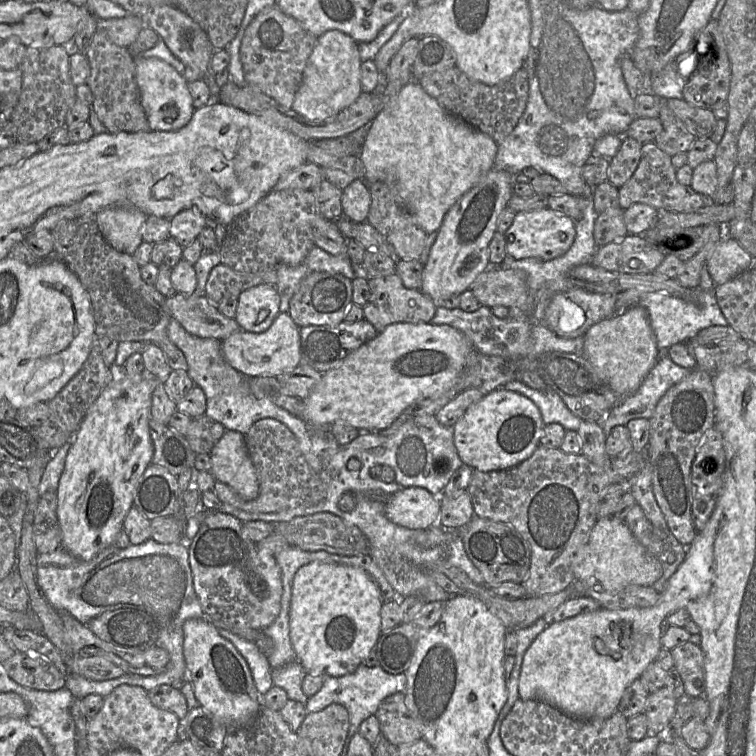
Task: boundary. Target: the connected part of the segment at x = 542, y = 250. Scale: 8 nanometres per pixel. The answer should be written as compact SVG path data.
M549 208L519 211L503 234L508 256L516 260L534 257L547 261L562 256L572 246L576 235L575 220Z

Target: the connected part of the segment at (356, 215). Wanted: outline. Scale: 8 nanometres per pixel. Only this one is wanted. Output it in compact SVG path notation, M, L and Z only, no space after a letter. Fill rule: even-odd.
M361 179L352 181L342 192L343 216L355 223L365 222L371 205L367 183Z

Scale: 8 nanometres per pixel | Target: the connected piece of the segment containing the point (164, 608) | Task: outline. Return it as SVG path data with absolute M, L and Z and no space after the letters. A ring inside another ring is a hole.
M203 509L184 523L184 540L179 543L159 543L153 538L126 548L111 545L89 561L74 557L63 547L54 552L38 554L38 584L48 601L59 612L73 616L88 624L104 612L119 608L137 608L153 617L159 628L157 647L165 649L170 661L167 669L154 676L124 674L105 681L92 681L69 673L66 687L74 698L83 699L90 694L108 696L116 687L124 684L140 686L146 691L163 684L179 687L187 680L187 668L183 654L183 624L192 618L205 618L200 601L195 593L189 564L188 545L198 533L204 518L211 510Z

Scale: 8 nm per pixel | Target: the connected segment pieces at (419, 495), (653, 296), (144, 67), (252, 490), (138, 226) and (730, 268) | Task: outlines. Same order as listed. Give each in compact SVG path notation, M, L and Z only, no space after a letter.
M406 487L385 503L386 517L396 525L416 530L437 524L441 511L438 496L421 487Z
M695 288L694 291L695 300L684 300L664 291L645 293L639 299L637 305L643 306L648 312L660 357L667 355L668 349L673 345L692 340L703 329L728 324L717 303L713 289L700 290Z
M137 56L134 63L141 104L151 131L177 131L185 127L195 110L185 78L174 67L155 57Z
M226 430L209 455L210 473L216 481L230 486L244 500L258 496L259 478L242 433Z
M110 207L99 211L95 217L102 236L117 251L132 256L143 242L142 228L147 215L139 209Z
M725 236L707 259L707 269L714 284L720 285L751 269L754 261L755 258L737 240Z

